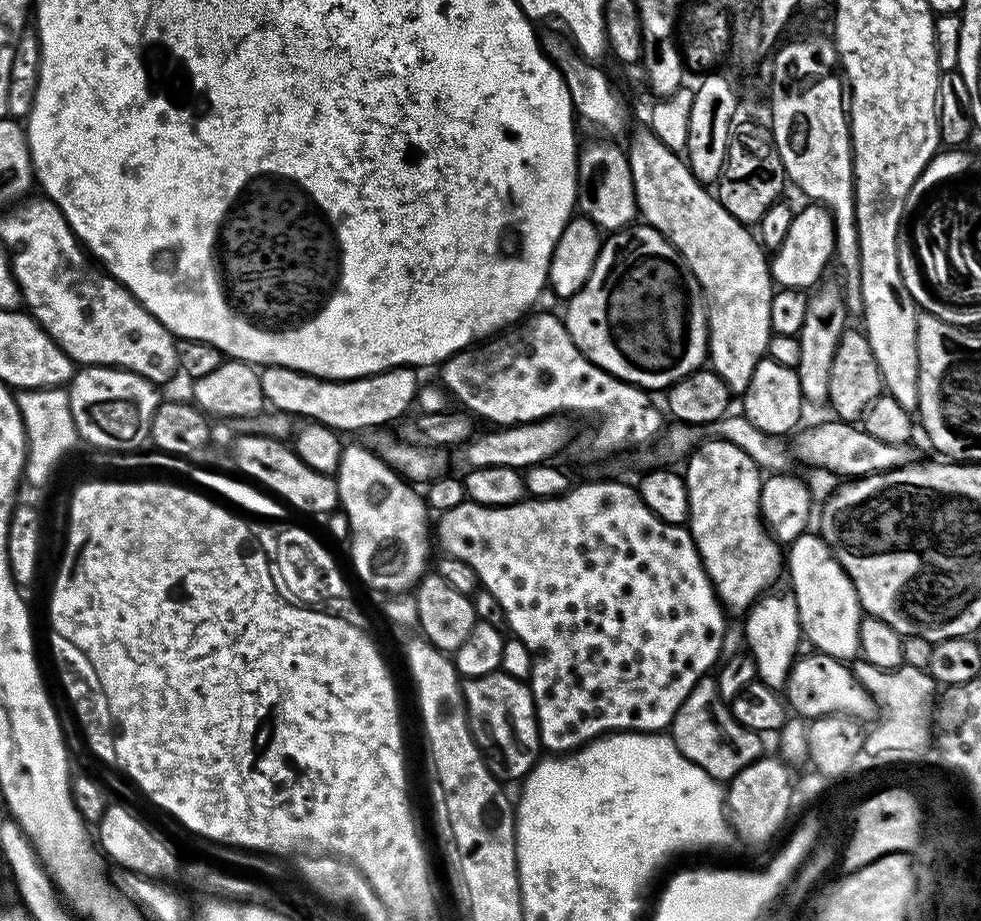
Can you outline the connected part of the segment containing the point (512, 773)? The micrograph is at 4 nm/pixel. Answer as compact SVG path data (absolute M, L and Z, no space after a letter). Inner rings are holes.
M503 670L479 676L471 681L474 683L472 696L470 688L463 689L468 725L472 735L477 744L497 748L496 752L502 760L499 775L503 779L523 779L535 767L540 756L538 750L541 751L542 748L531 687L523 679L515 678ZM470 698L476 700L469 702Z

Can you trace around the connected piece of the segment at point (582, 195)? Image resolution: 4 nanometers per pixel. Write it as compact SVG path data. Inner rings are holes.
M615 143L592 144L588 149L581 151L578 156L578 208L587 219L591 220L597 229L611 234L620 231L621 228L629 227L637 219L636 195L632 185L632 172L628 169L628 158L623 151L615 148Z

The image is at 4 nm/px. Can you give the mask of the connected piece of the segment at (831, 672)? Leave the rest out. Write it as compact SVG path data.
M823 654L811 655L801 655L788 671L786 704L791 711L793 708L798 715L808 716L807 718L822 717L825 714L851 714L863 718L868 711L873 711L872 697L856 681L851 667L845 661Z

